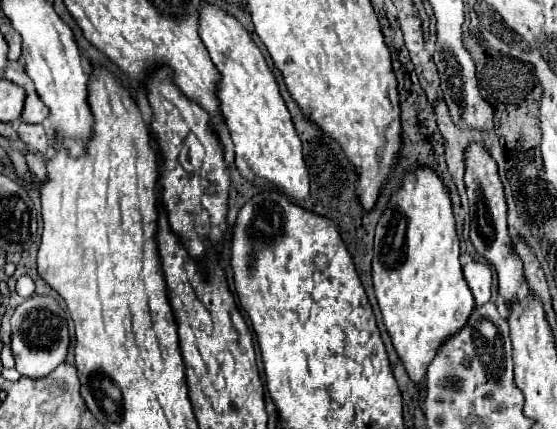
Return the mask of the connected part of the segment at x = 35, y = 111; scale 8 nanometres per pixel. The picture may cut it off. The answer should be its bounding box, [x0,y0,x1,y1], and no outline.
[21,89,47,123]

